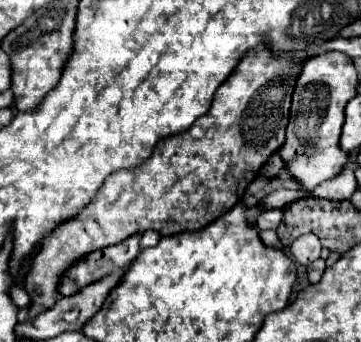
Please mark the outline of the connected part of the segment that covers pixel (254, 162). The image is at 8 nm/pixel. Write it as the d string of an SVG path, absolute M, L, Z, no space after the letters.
M264 51L248 55L248 59L240 61L240 67L236 67L232 79L220 85L220 91L216 91L208 115L196 119L196 123L192 123L192 127L184 131L184 135L176 135L176 139L164 139L164 143L160 143L160 147L152 153L152 159L148 159L148 163L140 167L140 171L112 173L104 181L92 203L74 219L56 227L42 241L38 255L34 255L24 281L24 289L30 295L30 317L36 317L54 307L54 303L58 301L60 277L84 255L102 247L110 247L114 243L122 243L124 239L128 239L128 235L144 233L148 229L156 231L158 235L198 231L228 213L236 203L240 203L246 187L252 179L256 179L266 159L284 145L290 99L294 91L294 81L300 75L300 67L302 63L288 63L288 59L264 59Z

